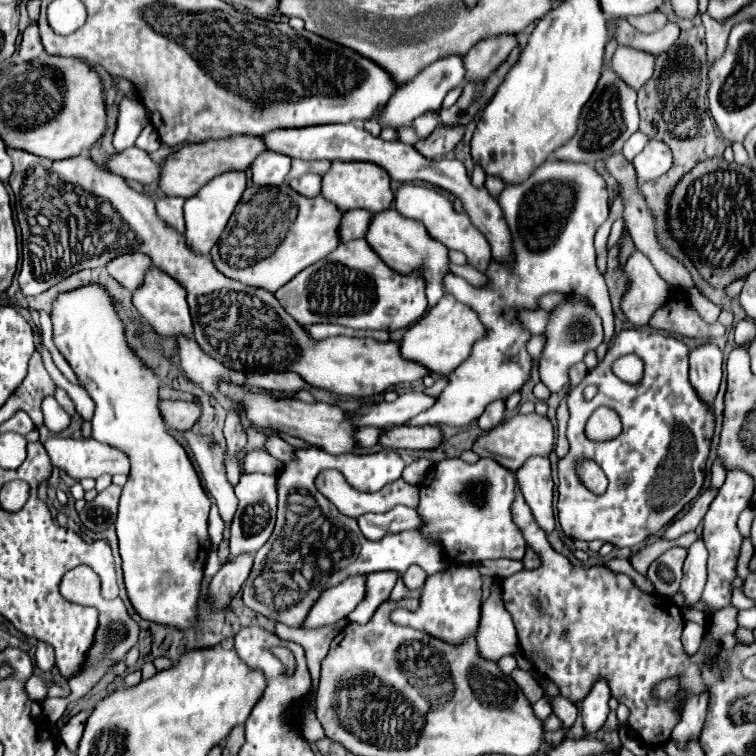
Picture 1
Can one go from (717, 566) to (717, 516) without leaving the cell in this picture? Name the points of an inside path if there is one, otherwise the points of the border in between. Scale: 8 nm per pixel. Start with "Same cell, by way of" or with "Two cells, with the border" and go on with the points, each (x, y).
Same cell, by way of (724, 540)

